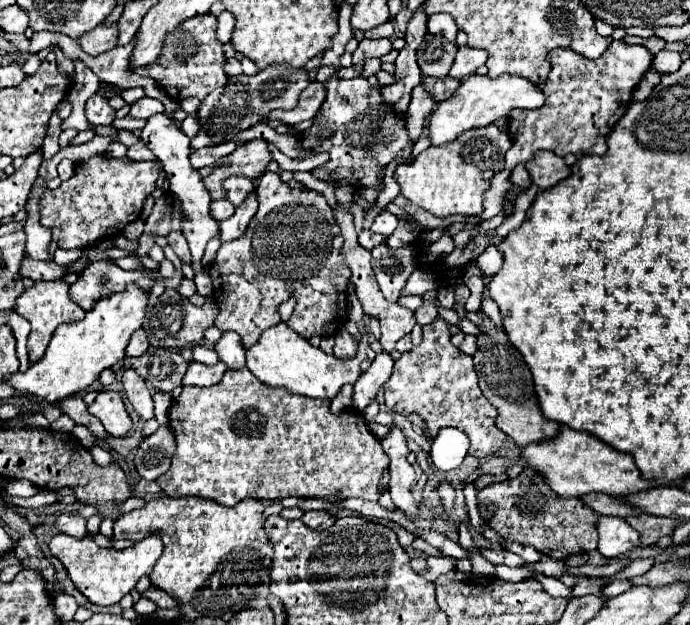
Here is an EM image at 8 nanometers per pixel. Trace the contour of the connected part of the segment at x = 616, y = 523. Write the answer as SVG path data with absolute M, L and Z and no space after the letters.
M600 517L598 533L598 551L610 559L616 559L640 545L640 533L620 517Z

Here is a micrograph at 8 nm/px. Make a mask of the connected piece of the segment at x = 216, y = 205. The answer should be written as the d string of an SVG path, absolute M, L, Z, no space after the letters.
M212 201L212 205L210 205L210 213L216 221L224 221L224 219L232 217L234 209L236 207L230 201Z

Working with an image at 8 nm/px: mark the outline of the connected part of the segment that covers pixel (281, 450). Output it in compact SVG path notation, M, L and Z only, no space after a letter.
M246 367L236 369L236 371L226 371L222 381L212 385L212 387L182 387L182 393L178 399L174 399L170 411L168 411L168 425L174 429L176 437L176 453L172 457L170 469L156 479L160 489L168 497L184 497L184 495L196 495L202 499L212 499L222 505L236 505L238 501L246 497L254 499L284 499L284 497L324 497L324 499L350 499L350 497L360 497L368 501L378 501L378 487L380 487L380 475L388 467L388 455L384 453L380 441L370 433L364 417L360 411L346 409L338 415L330 413L330 401L316 401L308 397L300 397L294 393L288 393L286 389L272 389L268 385L262 385Z

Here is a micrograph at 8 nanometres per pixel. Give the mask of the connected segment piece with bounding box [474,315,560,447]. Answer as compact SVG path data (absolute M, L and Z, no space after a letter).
M486 315L482 317L484 317L484 323L480 325L482 335L478 335L478 351L474 353L474 367L476 367L484 397L498 409L498 419L496 419L498 429L502 429L508 437L512 437L518 447L552 439L554 435L558 435L560 423L550 421L542 415L542 409L534 391L532 373L524 357L518 353L518 349L512 347L504 331L496 329Z

